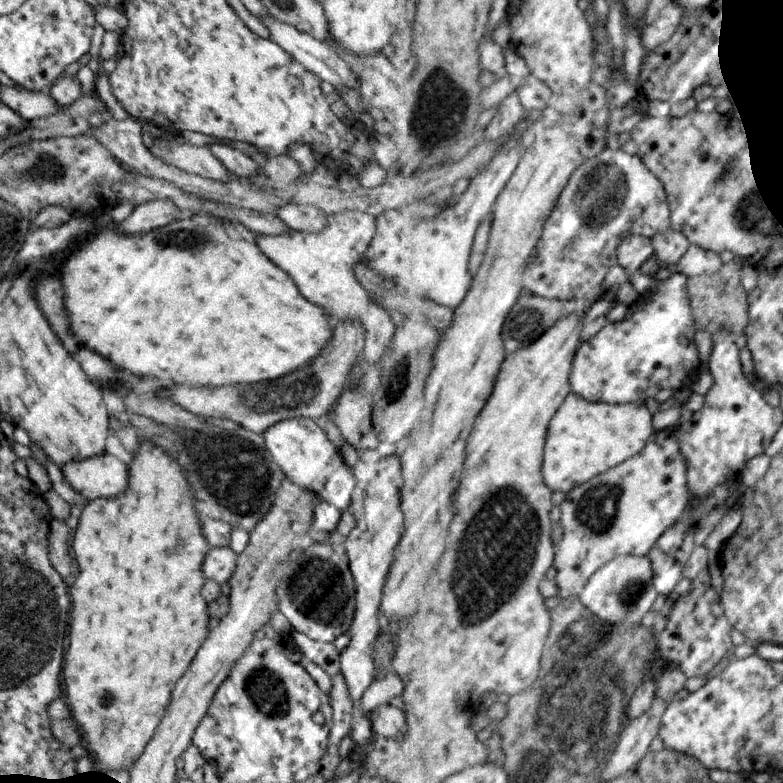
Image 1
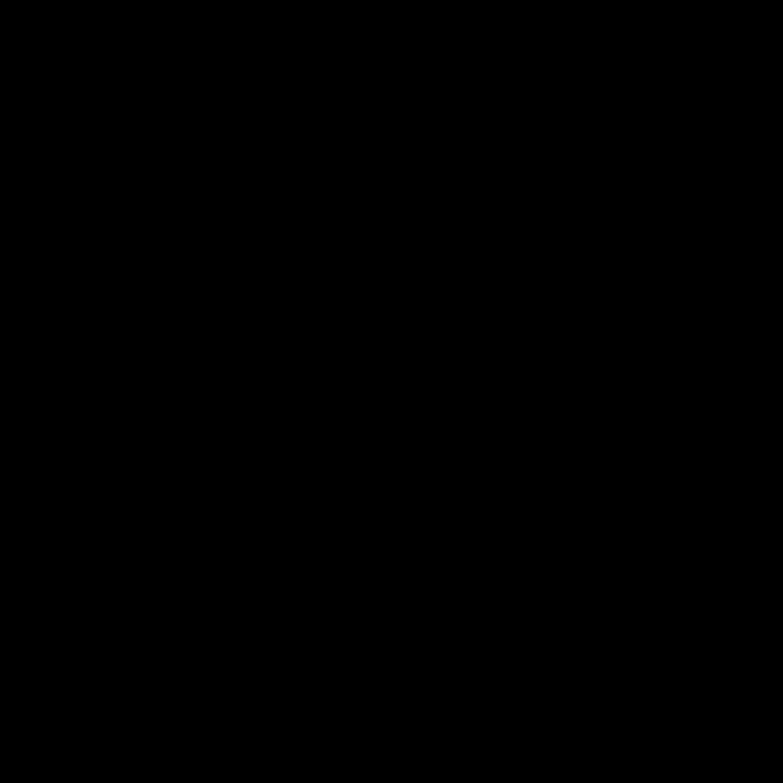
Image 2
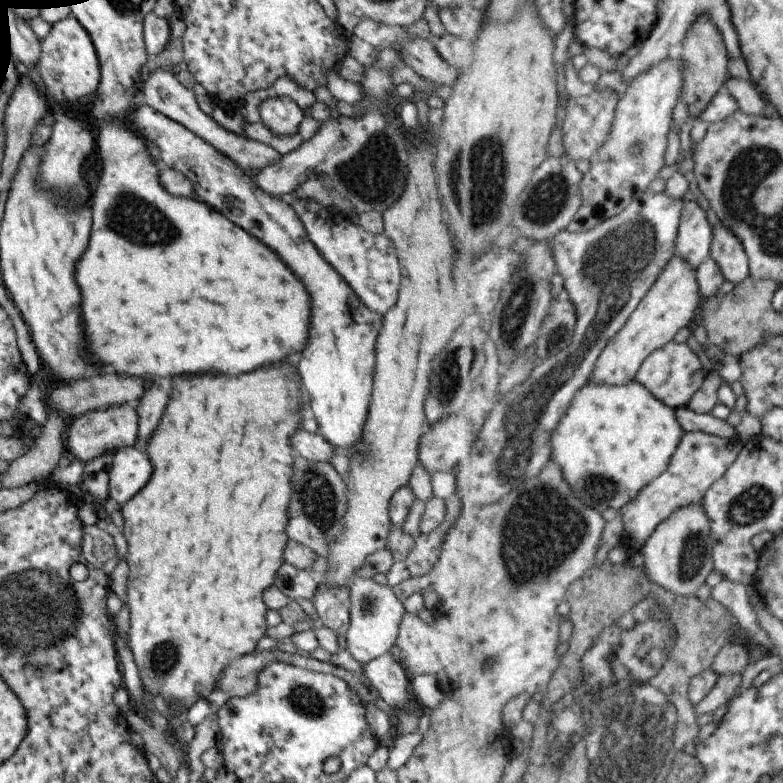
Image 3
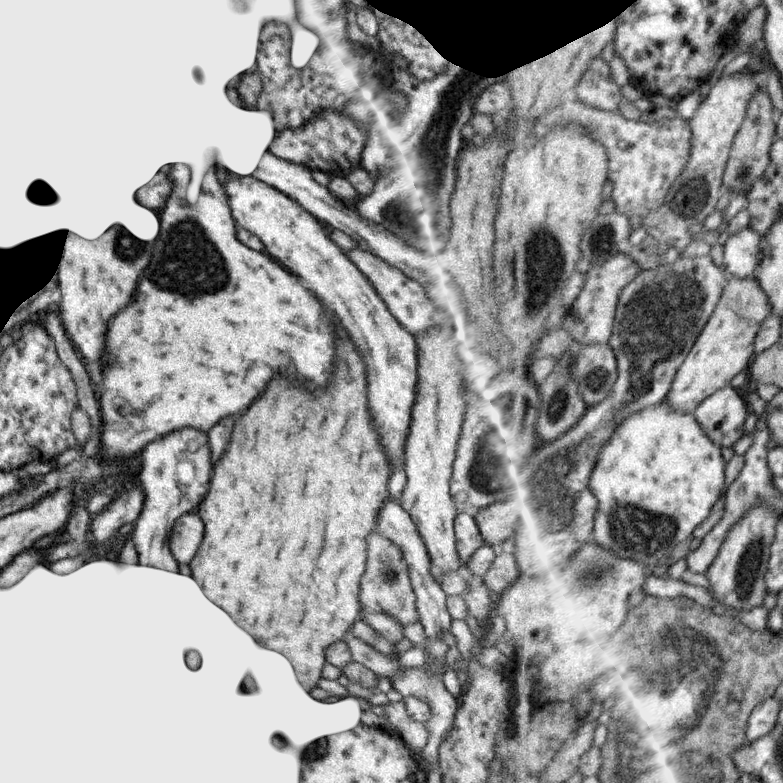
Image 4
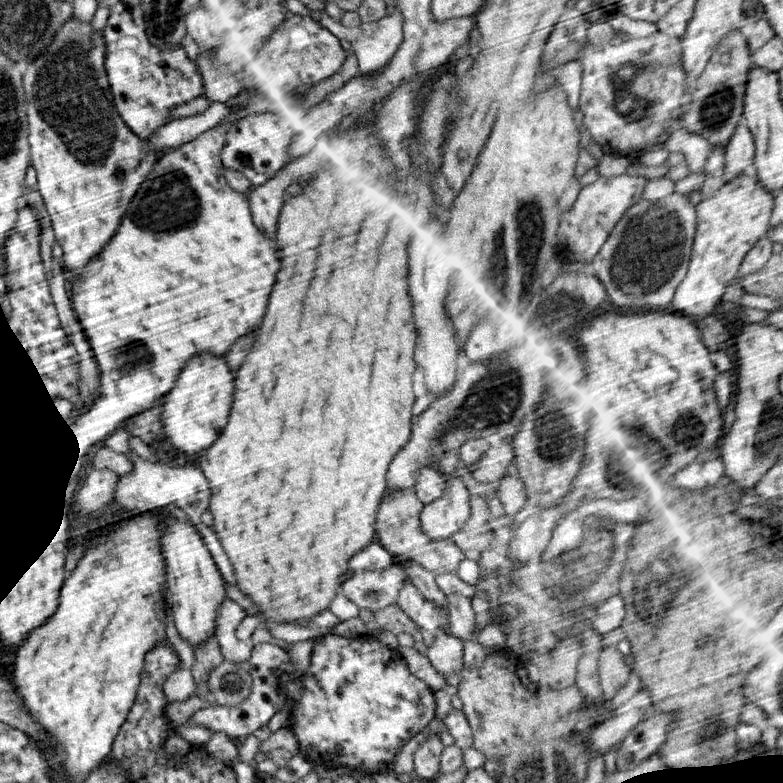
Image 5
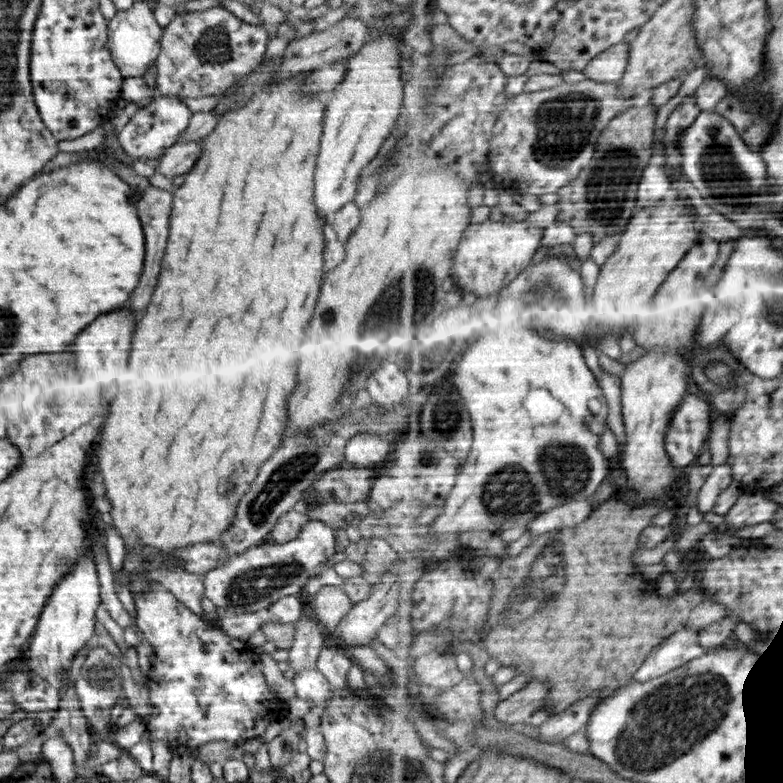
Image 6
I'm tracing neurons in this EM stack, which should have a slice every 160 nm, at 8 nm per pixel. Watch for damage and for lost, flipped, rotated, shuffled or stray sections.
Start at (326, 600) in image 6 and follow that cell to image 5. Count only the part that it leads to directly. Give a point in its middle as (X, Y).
(398, 530)

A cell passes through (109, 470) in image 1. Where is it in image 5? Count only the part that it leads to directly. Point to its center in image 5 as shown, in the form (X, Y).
(150, 486)

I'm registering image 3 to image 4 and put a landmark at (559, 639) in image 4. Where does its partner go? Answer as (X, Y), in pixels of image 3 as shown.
(500, 581)

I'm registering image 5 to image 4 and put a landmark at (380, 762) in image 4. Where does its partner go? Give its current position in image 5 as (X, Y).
(402, 697)

